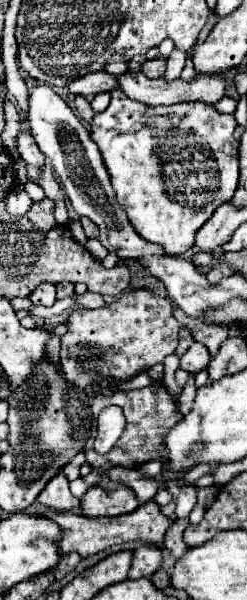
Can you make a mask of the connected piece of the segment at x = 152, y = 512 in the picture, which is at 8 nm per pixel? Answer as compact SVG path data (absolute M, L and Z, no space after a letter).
M147 501L137 511L121 515L121 517L83 517L83 515L75 515L75 513L57 513L57 511L45 511L45 513L39 513L39 517L47 517L61 527L61 539L57 543L57 549L61 553L77 551L81 557L95 555L111 545L127 543L127 541L143 541L143 543L161 545L165 531L173 523L169 517L165 517L161 513L161 509L155 501Z

